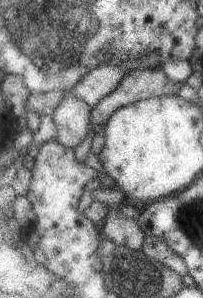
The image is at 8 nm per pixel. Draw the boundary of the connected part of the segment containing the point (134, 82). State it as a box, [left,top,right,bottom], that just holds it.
[91,68,181,137]

